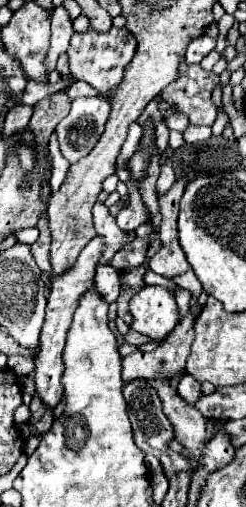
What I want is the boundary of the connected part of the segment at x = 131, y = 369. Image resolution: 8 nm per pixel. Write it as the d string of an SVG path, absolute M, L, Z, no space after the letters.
M187 313L187 317L169 333L169 337L153 351L137 351L133 355L122 358L122 379L124 384L135 379L173 379L185 371L185 363L189 357L189 349L193 343L193 321L195 317Z

